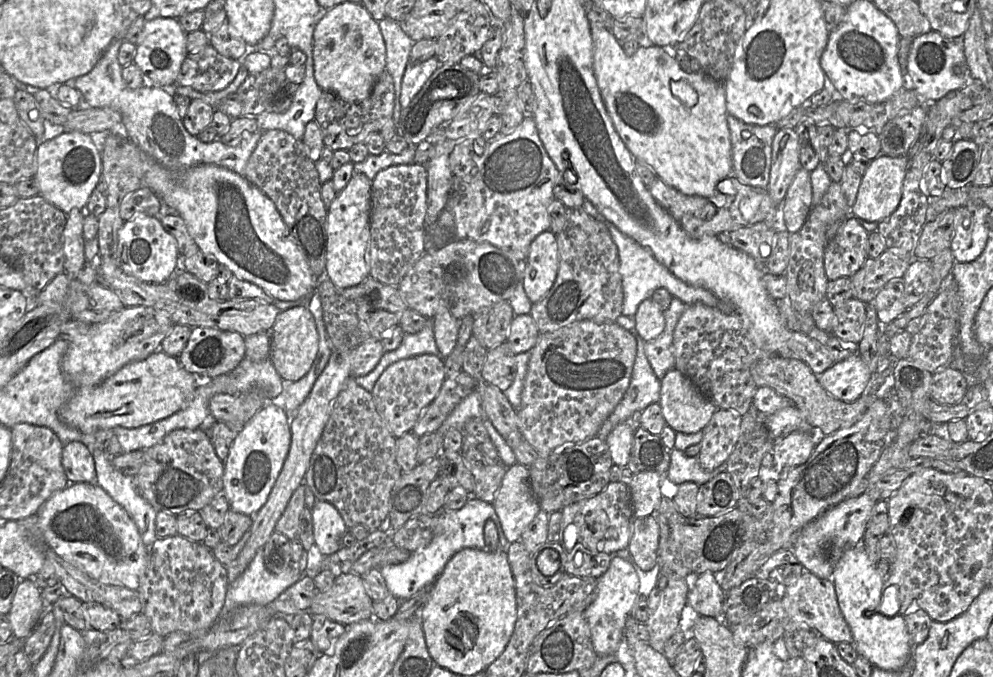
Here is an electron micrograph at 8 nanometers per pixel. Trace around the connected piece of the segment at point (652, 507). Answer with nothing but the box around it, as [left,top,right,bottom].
[629,471,663,517]

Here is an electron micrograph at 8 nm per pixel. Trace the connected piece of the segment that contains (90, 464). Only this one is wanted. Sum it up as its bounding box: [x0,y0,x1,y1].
[62,441,96,484]

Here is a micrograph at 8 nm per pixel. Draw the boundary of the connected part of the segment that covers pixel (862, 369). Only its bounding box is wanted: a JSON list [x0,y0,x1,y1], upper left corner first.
[818,353,873,402]

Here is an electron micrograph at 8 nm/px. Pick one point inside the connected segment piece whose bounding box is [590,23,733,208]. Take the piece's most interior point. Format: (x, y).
(675, 122)

